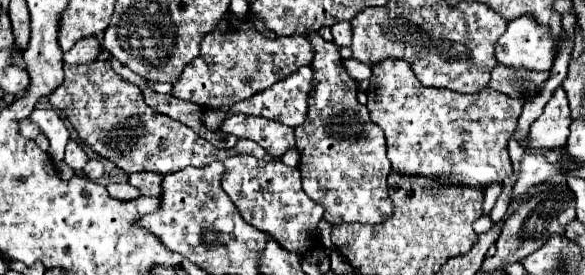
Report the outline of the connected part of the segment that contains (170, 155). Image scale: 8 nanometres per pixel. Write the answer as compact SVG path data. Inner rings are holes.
M93 61L87 65L65 65L65 81L47 97L55 109L67 115L85 145L89 145L97 155L113 161L129 175L137 171L167 175L185 167L207 167L213 161L225 161L237 153L249 153L263 161L277 161L261 145L249 139L239 139L233 149L217 149L209 141L197 137L191 129L185 129L179 121L161 117L161 113L143 101L131 101L141 97L131 89L135 89L135 85L121 79L113 71L111 63Z

